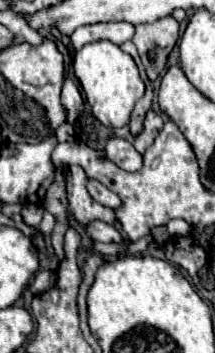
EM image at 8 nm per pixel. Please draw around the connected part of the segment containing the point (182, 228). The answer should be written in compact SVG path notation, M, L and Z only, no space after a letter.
M173 219L167 223L167 231L171 235L187 235L187 233L191 233L191 225L185 223L183 219Z

